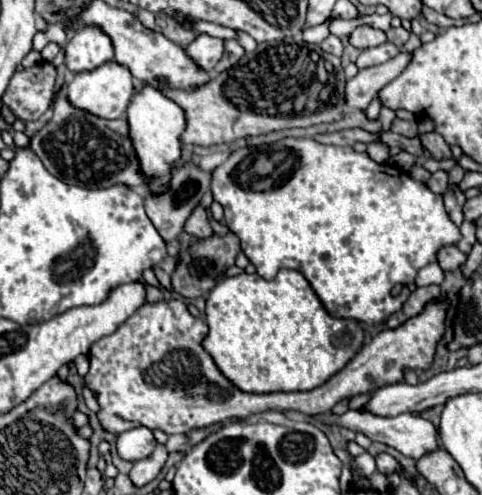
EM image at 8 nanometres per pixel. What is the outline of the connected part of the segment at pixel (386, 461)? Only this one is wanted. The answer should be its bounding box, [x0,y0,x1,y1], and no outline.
[376,453,398,475]

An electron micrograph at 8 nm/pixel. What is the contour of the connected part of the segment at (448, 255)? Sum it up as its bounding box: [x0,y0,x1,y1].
[438,245,466,271]

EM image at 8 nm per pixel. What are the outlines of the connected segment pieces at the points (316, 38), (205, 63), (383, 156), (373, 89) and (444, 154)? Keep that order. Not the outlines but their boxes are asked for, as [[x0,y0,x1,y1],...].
[[302,19,330,43],[186,35,224,73],[368,143,390,163],[346,53,410,109],[420,131,452,159]]

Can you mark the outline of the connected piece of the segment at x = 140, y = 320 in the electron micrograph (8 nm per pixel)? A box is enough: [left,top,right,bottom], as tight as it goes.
[84,299,448,435]

